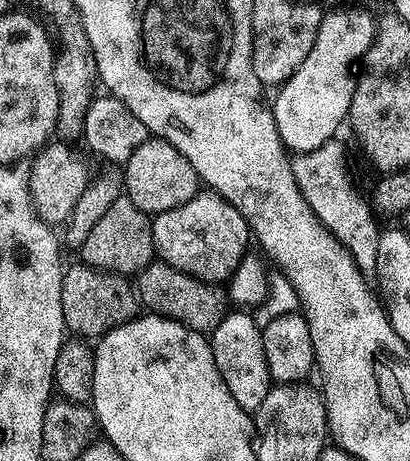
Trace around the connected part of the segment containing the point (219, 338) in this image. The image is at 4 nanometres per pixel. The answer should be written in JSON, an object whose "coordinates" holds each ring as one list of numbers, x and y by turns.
{"coordinates":[[230,311,220,323,220,327,216,327,214,332,209,334,208,340,210,353,216,359,216,371,220,371,224,387,232,391,232,399,236,399,236,403,240,403,244,410,257,411,272,387,268,359,264,355,262,326,249,312]]}

